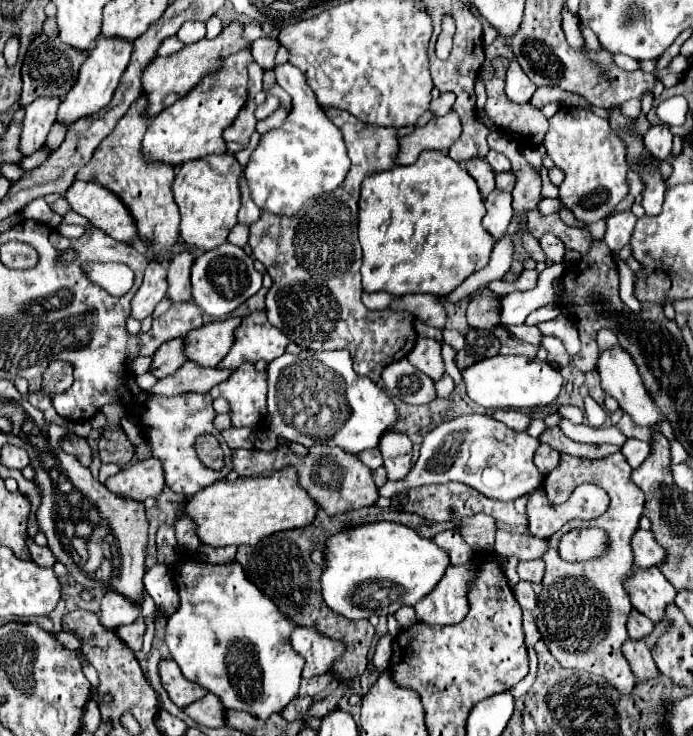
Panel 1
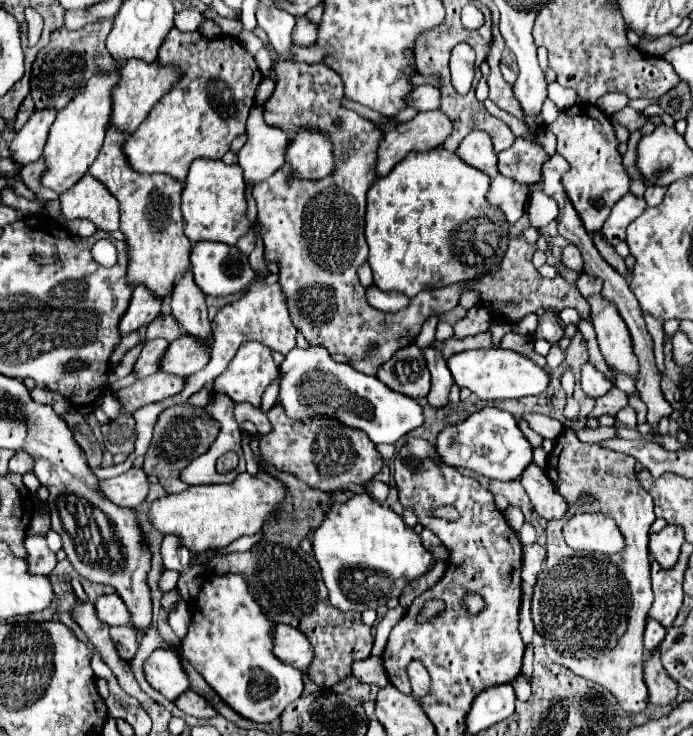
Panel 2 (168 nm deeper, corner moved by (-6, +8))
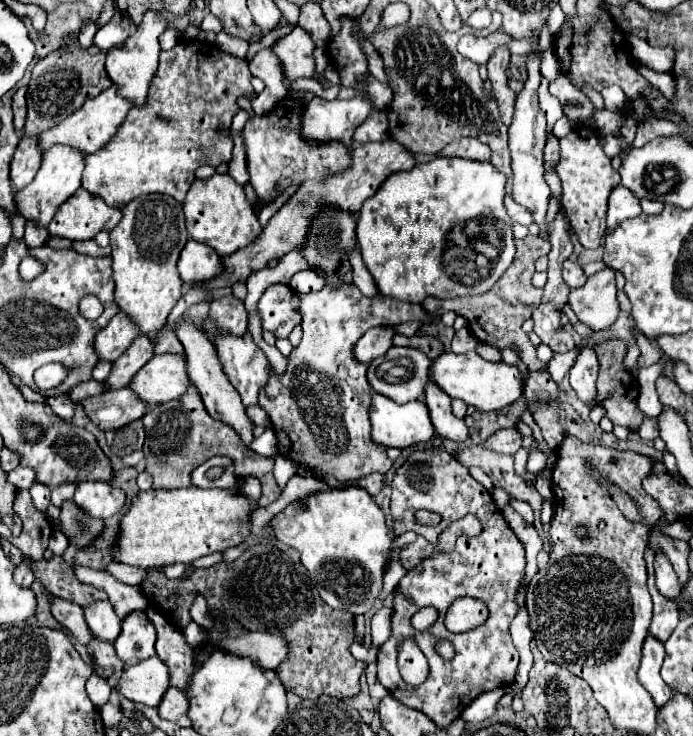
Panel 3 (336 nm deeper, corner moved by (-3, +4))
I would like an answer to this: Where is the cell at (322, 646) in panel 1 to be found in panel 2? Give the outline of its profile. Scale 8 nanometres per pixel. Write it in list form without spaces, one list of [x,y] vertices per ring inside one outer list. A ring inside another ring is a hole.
[[[277,624],[275,628],[275,656],[305,672],[313,660],[313,648],[311,642],[307,640],[307,636],[303,636],[303,632],[299,632],[297,628],[291,628],[287,624]]]

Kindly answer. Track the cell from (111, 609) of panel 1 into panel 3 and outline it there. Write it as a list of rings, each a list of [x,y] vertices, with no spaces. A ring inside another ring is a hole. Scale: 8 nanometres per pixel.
[[[108,600],[94,602],[84,608],[84,620],[88,624],[88,630],[92,632],[92,638],[102,642],[114,642],[120,634],[120,620]]]

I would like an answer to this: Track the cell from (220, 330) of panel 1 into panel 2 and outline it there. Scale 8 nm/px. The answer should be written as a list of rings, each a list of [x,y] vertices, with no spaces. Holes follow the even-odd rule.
[[[183,334],[179,340],[173,340],[167,352],[161,358],[161,370],[177,376],[191,376],[207,366],[211,358],[211,344],[203,344],[203,340],[195,340],[195,336]]]

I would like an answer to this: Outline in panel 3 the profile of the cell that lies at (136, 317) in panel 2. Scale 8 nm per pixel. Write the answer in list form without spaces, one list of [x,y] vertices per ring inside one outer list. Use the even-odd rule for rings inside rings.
[[[116,314],[106,328],[102,328],[98,334],[96,334],[96,340],[94,340],[94,352],[100,360],[106,360],[106,362],[114,362],[128,346],[130,342],[138,336],[138,330],[136,326],[128,320],[128,316],[124,314]]]

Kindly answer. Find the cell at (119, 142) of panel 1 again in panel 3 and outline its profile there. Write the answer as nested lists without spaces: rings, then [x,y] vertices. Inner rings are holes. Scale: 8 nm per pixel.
[[[146,194],[122,208],[122,222],[110,232],[116,304],[150,340],[166,330],[168,314],[180,300],[182,280],[176,272],[178,256],[188,240],[182,204],[162,194]]]

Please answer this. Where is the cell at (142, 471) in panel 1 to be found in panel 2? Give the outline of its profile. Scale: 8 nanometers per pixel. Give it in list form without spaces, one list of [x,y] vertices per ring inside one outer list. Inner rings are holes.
[[[131,466],[115,478],[101,480],[101,492],[117,506],[137,508],[149,494],[149,476],[141,468]]]

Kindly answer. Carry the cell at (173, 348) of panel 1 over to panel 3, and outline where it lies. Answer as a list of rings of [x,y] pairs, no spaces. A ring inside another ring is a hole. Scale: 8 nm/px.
[[[138,336],[128,348],[126,352],[112,362],[112,372],[110,376],[104,380],[106,390],[118,390],[128,386],[128,382],[132,380],[132,376],[154,356],[154,344],[152,340],[148,340],[146,336]]]

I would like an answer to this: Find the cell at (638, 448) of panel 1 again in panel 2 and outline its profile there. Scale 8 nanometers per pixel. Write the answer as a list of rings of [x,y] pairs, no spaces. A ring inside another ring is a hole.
[[[609,368],[613,374],[615,374],[615,377],[617,378],[617,384],[616,387],[620,388],[621,390],[624,390],[626,395],[628,397],[632,397],[635,395],[635,389],[636,389],[636,383],[635,380],[632,378],[629,378],[626,374],[621,374],[620,372],[617,372],[616,370],[613,370],[613,368]]]

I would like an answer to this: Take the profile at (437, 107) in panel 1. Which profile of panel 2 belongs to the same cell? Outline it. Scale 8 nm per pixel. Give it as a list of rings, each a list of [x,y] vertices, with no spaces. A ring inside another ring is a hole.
[[[421,84],[419,88],[415,88],[411,92],[411,96],[407,98],[407,102],[413,108],[421,110],[421,112],[437,110],[439,108],[439,100],[441,100],[441,92],[437,88],[433,88],[433,86],[427,86],[427,84]]]

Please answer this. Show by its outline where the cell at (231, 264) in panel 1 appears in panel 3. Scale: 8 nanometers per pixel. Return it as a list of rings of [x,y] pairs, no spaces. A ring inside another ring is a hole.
[[[188,240],[178,260],[178,272],[180,278],[188,284],[200,284],[204,280],[212,280],[216,274],[222,272],[220,256],[206,244]]]

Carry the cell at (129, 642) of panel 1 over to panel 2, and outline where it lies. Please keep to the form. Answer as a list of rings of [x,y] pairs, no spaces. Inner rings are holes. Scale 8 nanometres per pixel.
[[[131,624],[111,628],[111,638],[113,638],[121,658],[131,660],[135,656],[137,648],[139,648],[139,632],[135,632],[135,628],[131,628]]]

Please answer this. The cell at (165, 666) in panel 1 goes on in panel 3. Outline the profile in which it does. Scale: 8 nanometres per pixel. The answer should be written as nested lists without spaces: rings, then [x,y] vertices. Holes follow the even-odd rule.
[[[152,656],[148,660],[142,660],[140,664],[128,666],[120,674],[114,690],[130,702],[156,708],[168,686],[170,674],[166,664],[158,656]]]

